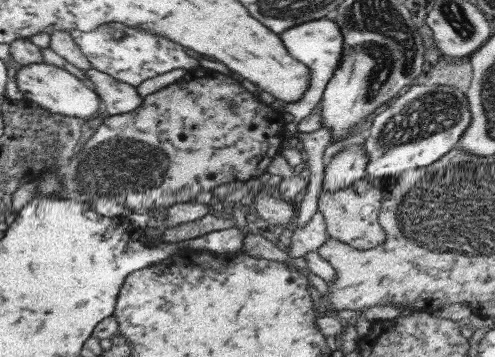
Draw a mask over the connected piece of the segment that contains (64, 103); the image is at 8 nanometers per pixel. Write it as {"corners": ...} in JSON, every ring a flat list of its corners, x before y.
{"corners":[[39,62,39,64,27,64,14,73,15,83,23,98,34,102,37,106,63,116,79,119,93,118,99,110,100,100,96,92,89,90,75,76,65,69,54,65]]}

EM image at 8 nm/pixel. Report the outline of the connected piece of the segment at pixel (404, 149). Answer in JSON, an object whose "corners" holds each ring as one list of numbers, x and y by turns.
{"corners":[[409,86,373,118,366,132,363,143,363,152,367,154,366,174,396,178,405,170,426,167,456,146,470,120,467,100,454,86]]}

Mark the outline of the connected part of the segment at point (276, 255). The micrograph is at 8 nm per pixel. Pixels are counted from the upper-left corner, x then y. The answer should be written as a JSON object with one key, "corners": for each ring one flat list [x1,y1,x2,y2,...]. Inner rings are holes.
{"corners":[[248,232,242,240,241,249,239,252,244,252,252,258,272,260,278,262,291,262,293,265,301,267,309,272,309,268,305,266,303,257,290,258,286,252,279,250,271,241,260,235,260,233,253,234]]}

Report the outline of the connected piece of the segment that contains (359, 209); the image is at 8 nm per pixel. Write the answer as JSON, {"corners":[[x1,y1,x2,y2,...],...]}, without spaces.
{"corners":[[364,177,335,192,322,190,316,205,317,211,322,214,328,237,353,249,370,249,379,246,386,237,381,225,377,223,380,202,381,187]]}

